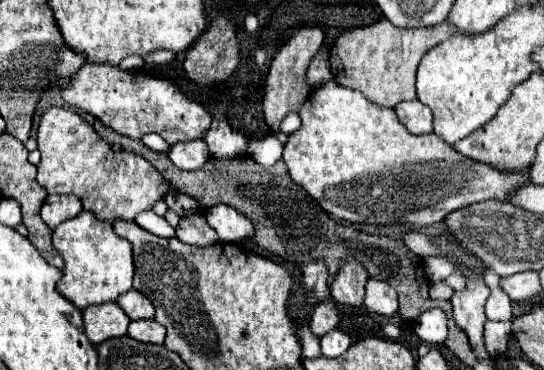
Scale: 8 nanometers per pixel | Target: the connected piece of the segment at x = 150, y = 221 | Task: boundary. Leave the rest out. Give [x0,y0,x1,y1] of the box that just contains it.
[136,210,174,236]

